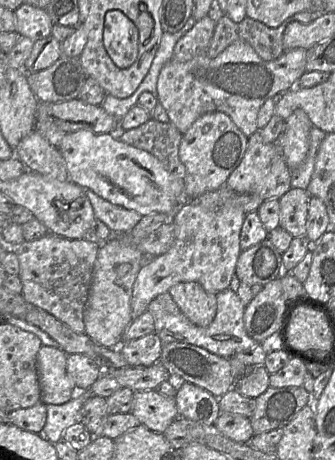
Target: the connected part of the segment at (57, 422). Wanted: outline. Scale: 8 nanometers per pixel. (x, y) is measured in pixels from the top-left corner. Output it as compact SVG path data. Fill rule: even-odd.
M89 391L77 392L68 402L60 405L46 404L47 418L43 429L37 433L55 444L63 438L64 431L80 422L80 410L92 394Z

